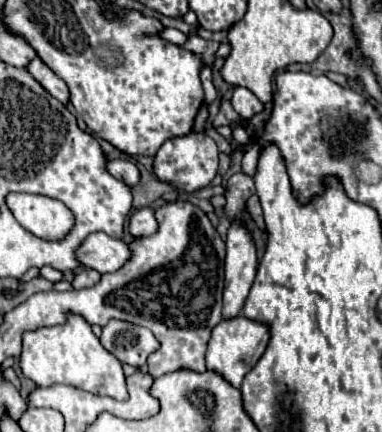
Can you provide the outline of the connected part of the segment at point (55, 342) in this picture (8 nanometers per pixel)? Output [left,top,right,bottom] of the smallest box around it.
[19,313,127,399]

